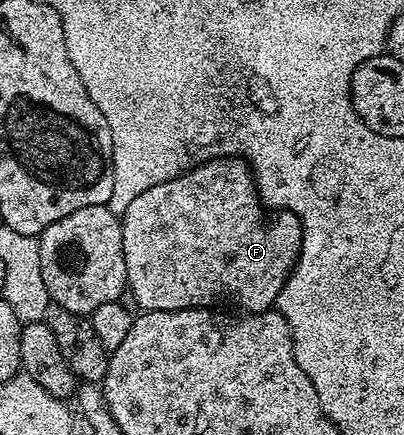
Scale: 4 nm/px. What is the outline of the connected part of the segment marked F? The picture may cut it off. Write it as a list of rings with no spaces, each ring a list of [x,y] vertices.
[[[222,156],[212,162],[202,162],[199,166],[176,174],[168,178],[163,184],[155,184],[147,188],[131,204],[127,204],[124,214],[120,215],[121,231],[123,232],[123,260],[127,264],[127,290],[135,301],[146,310],[200,310],[202,308],[232,308],[237,312],[258,314],[263,310],[272,310],[277,305],[277,297],[283,284],[289,279],[293,265],[301,251],[301,221],[289,210],[278,210],[265,222],[266,207],[263,205],[261,195],[257,193],[257,181],[253,178],[248,162],[237,156]]]

